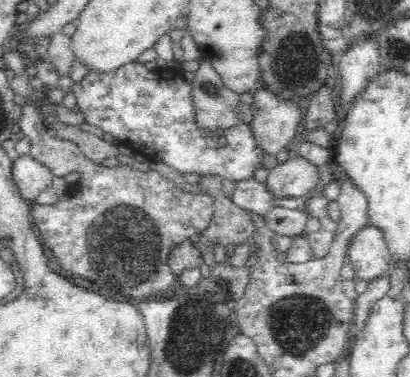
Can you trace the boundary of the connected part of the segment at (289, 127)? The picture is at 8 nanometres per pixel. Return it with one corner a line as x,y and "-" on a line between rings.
261,86
252,92
252,121
247,123
248,129
256,147
265,155
275,156
295,141
301,121
298,104
280,102

